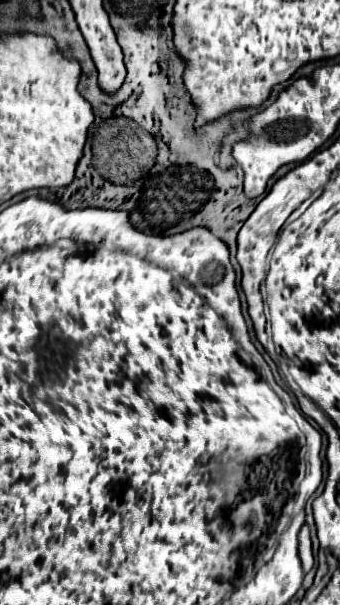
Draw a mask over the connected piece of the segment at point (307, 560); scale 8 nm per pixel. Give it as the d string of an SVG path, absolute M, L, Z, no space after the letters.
M304 525L304 527L300 529L300 559L302 559L302 565L304 565L304 573L308 573L308 571L312 569L312 565L314 565L308 525Z

